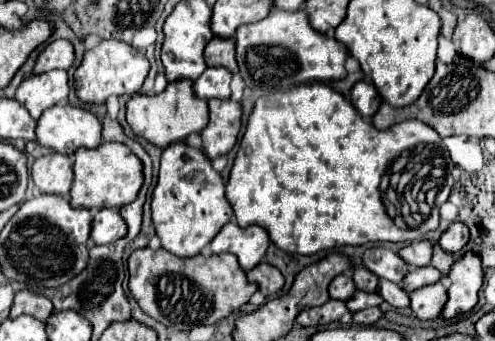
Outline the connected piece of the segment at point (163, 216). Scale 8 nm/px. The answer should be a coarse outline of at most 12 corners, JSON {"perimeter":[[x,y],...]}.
{"perimeter":[[183,143],[151,201],[161,247],[195,257],[233,219],[221,175]]}

